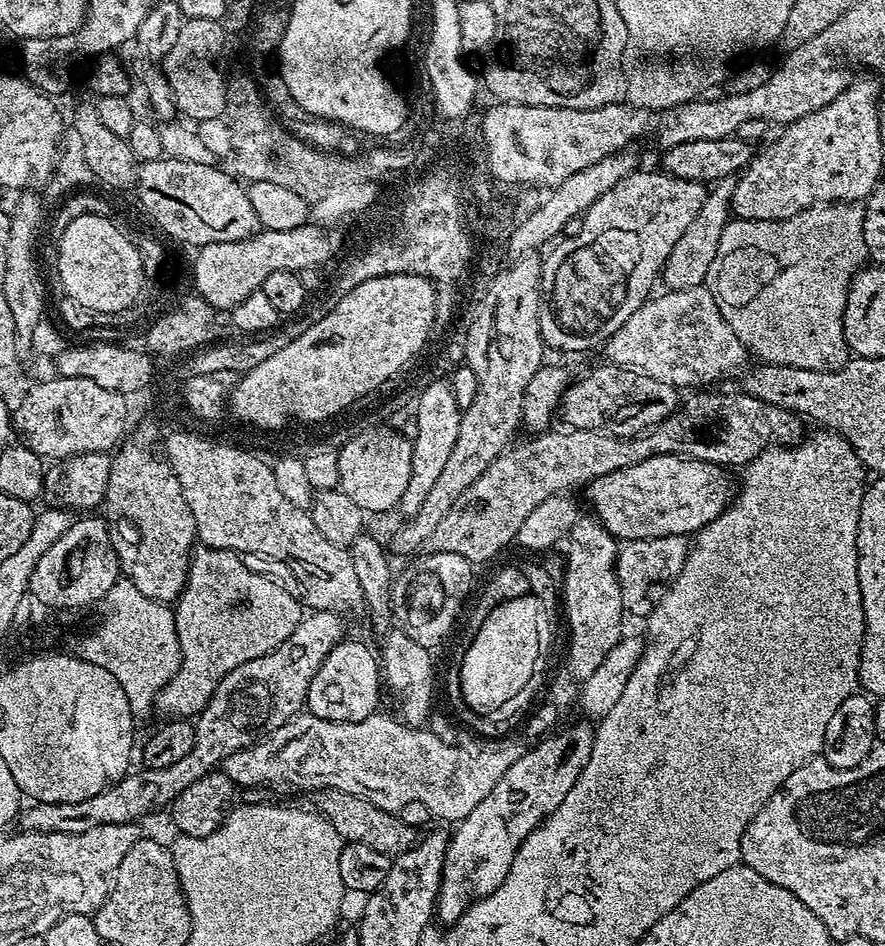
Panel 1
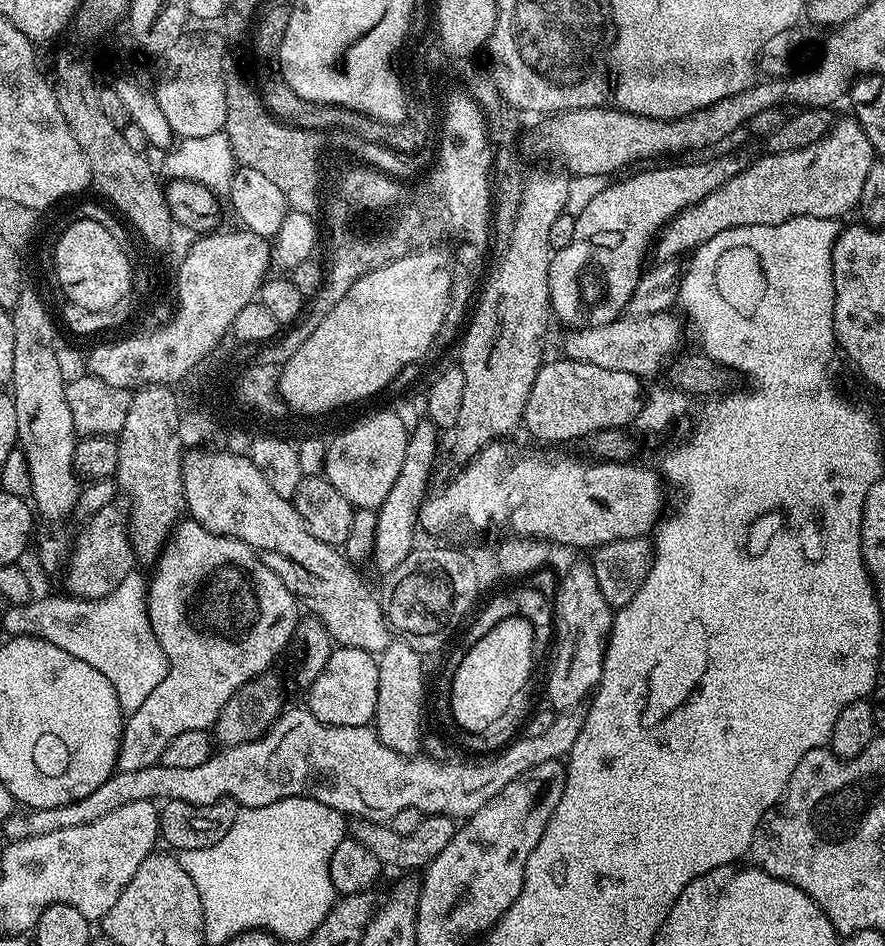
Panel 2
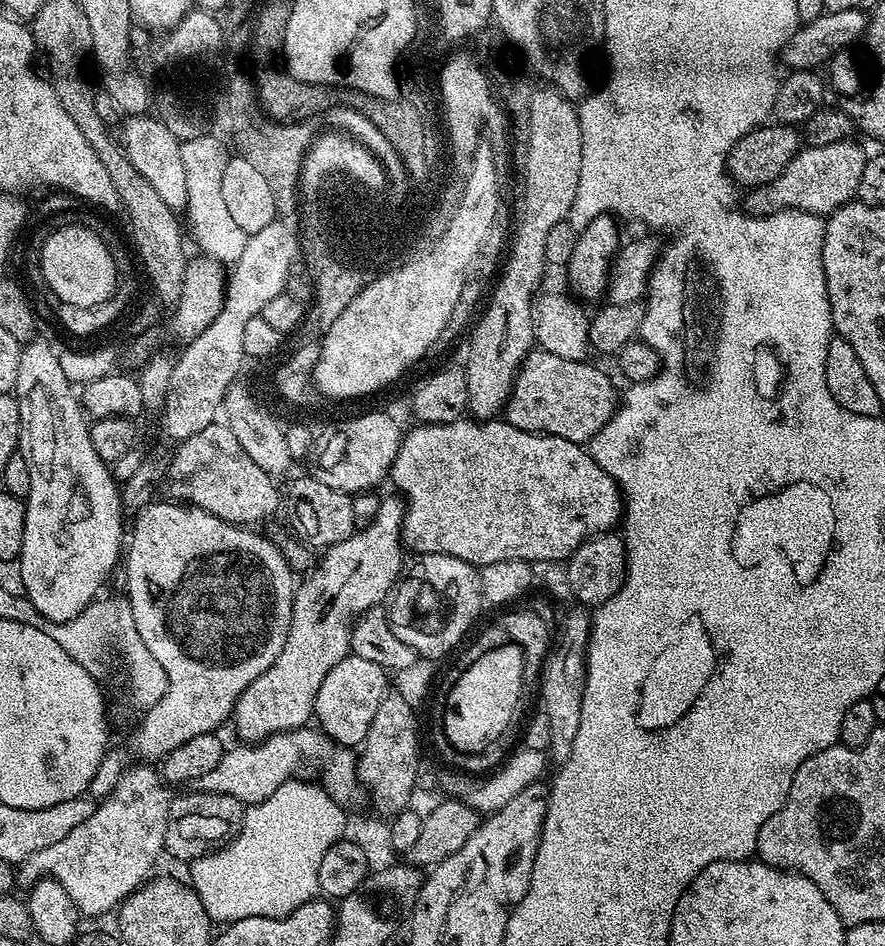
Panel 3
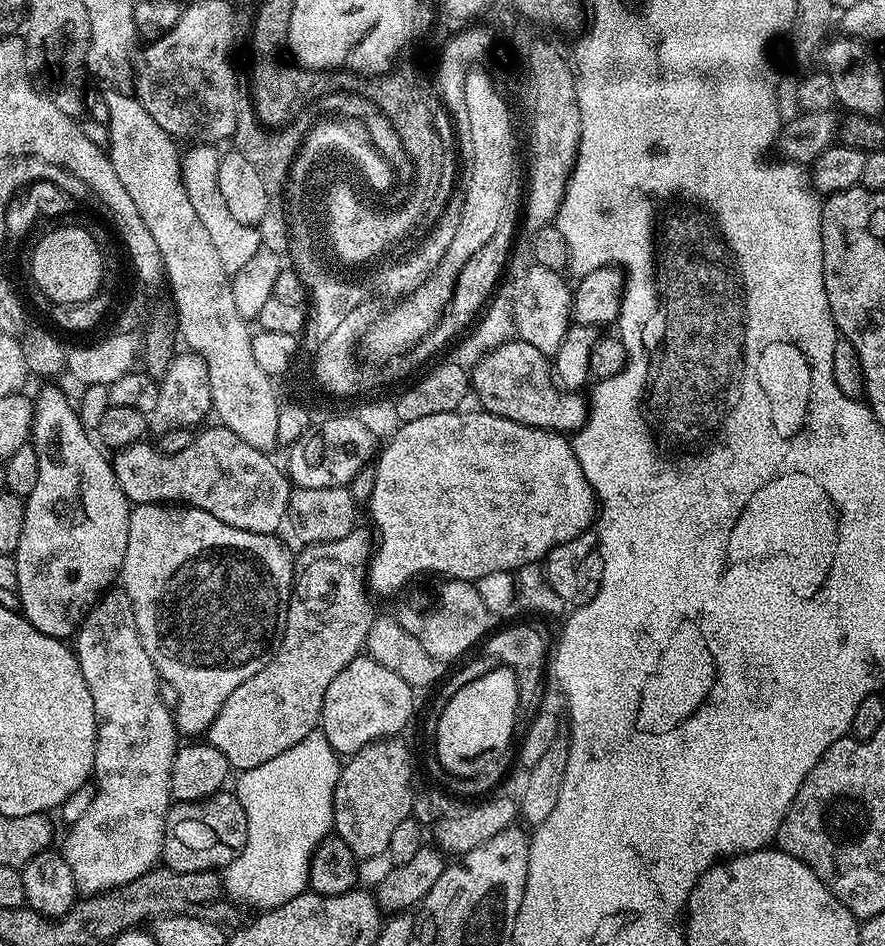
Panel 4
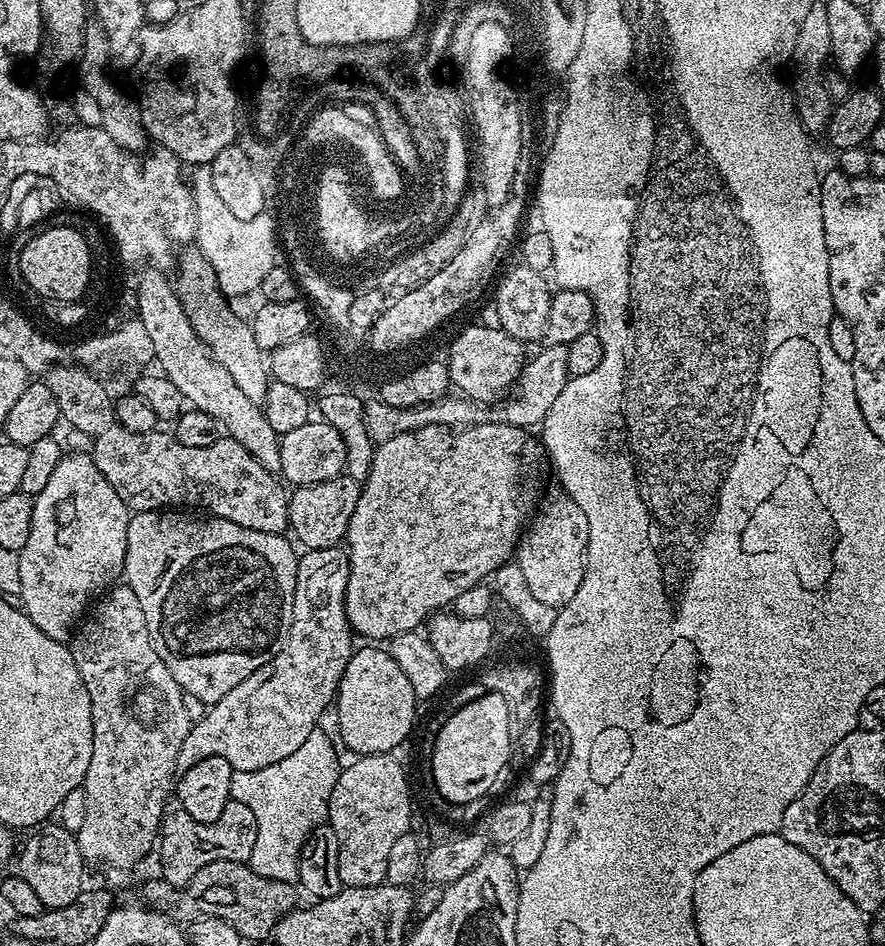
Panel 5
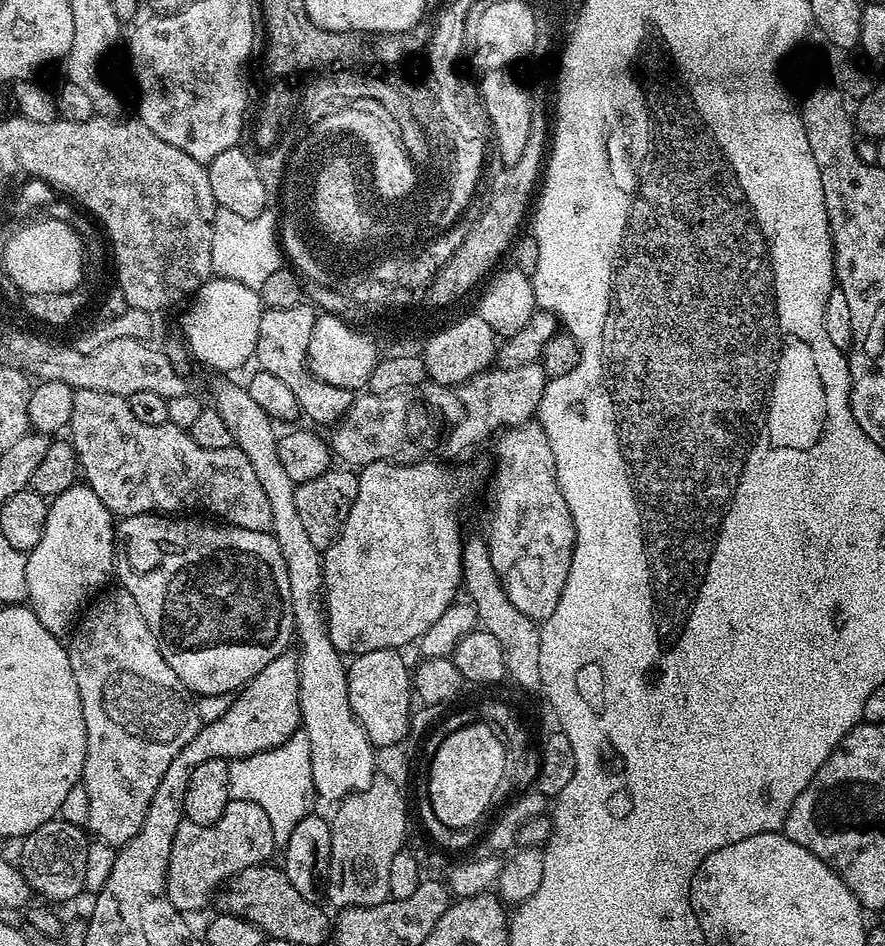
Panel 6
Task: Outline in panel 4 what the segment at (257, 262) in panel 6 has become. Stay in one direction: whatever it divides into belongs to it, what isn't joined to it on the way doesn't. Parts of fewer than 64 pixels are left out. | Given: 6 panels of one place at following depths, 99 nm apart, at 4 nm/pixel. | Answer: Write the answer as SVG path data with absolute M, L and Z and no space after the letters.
M197 143L189 152L183 153L180 161L180 173L186 186L186 194L190 194L190 203L198 213L202 226L206 226L206 234L210 234L210 242L218 250L218 258L222 258L222 266L229 273L236 273L254 256L261 251L260 236L251 224L238 222L230 210L226 210L226 202L218 191L218 162L221 158L219 151L211 144Z

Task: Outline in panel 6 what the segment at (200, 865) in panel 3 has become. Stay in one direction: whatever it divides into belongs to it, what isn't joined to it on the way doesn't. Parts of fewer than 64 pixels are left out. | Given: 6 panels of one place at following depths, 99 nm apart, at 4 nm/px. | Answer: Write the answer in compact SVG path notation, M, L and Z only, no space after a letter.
M287 740L285 744L280 744L265 752L233 759L228 765L231 799L249 800L262 806L262 810L266 810L266 814L270 818L270 830L274 830L274 838L277 845L280 846L290 838L294 826L298 826L298 822L302 822L302 818L313 811L314 793L308 788L308 783L312 781L312 766L304 766L306 754L310 754L310 744L291 744Z

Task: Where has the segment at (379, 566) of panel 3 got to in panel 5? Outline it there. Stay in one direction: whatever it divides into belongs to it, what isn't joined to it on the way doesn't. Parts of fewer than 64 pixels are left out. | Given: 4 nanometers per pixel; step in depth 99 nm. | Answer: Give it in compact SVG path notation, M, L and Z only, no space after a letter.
M343 547L309 548L297 559L296 585L294 586L294 614L292 615L290 634L286 638L282 650L278 654L274 654L274 658L270 658L270 662L266 662L266 666L254 670L254 674L250 674L250 678L246 678L246 682L238 682L238 686L234 686L234 690L230 690L230 694L226 694L226 698L222 698L218 703L211 705L211 707L205 711L208 713L206 713L201 720L197 719L195 723L193 723L192 729L186 734L186 742L182 742L182 750L178 750L178 762L176 763L177 773L190 770L190 766L194 766L194 762L202 762L202 758L210 758L211 756L226 758L230 762L230 766L237 772L262 770L266 766L274 766L274 762L282 762L282 758L290 758L290 754L294 754L294 750L298 750L298 746L302 746L302 742L306 742L306 738L310 738L310 734L317 731L319 724L316 723L323 718L324 711L326 711L327 708L329 711L336 694L336 688L340 684L342 674L346 670L346 666L350 662L354 651L354 643L352 644L352 640L354 641L354 633L348 621L346 610L344 609L347 581L348 558Z

